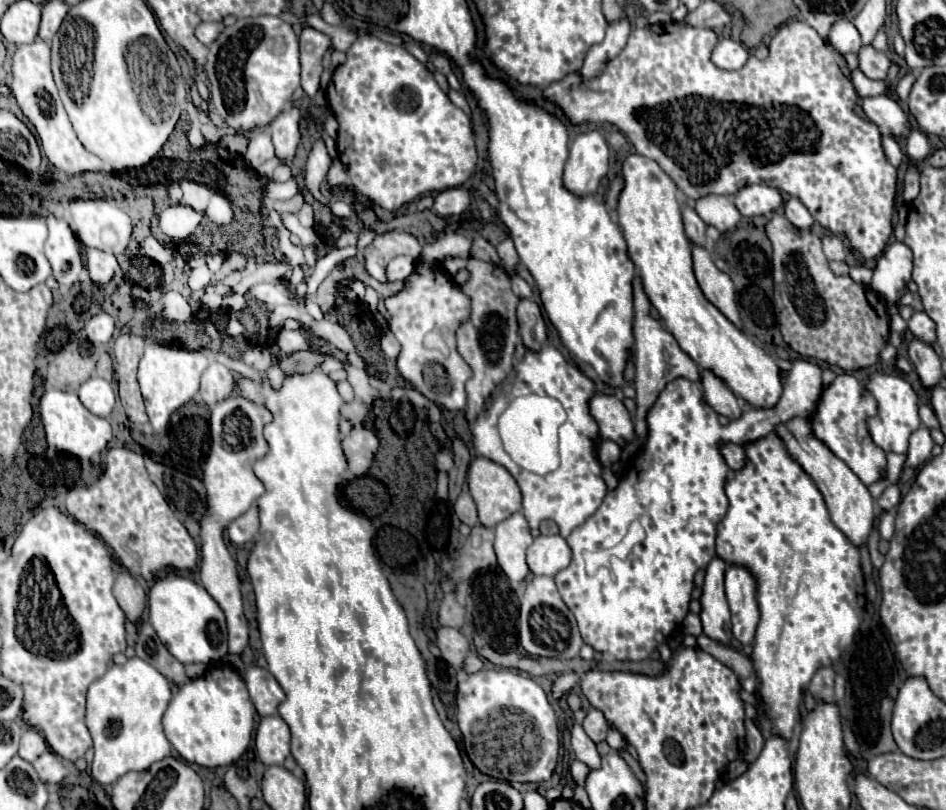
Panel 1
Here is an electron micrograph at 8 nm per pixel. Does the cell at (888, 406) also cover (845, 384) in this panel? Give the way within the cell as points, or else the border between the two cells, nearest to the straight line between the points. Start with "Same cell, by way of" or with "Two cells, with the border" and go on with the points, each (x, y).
Two cells, with the border (864, 383), (866, 390), (873, 395), (878, 403), (877, 414), (868, 420), (867, 425), (873, 441), (883, 451), (886, 451), (886, 454)

